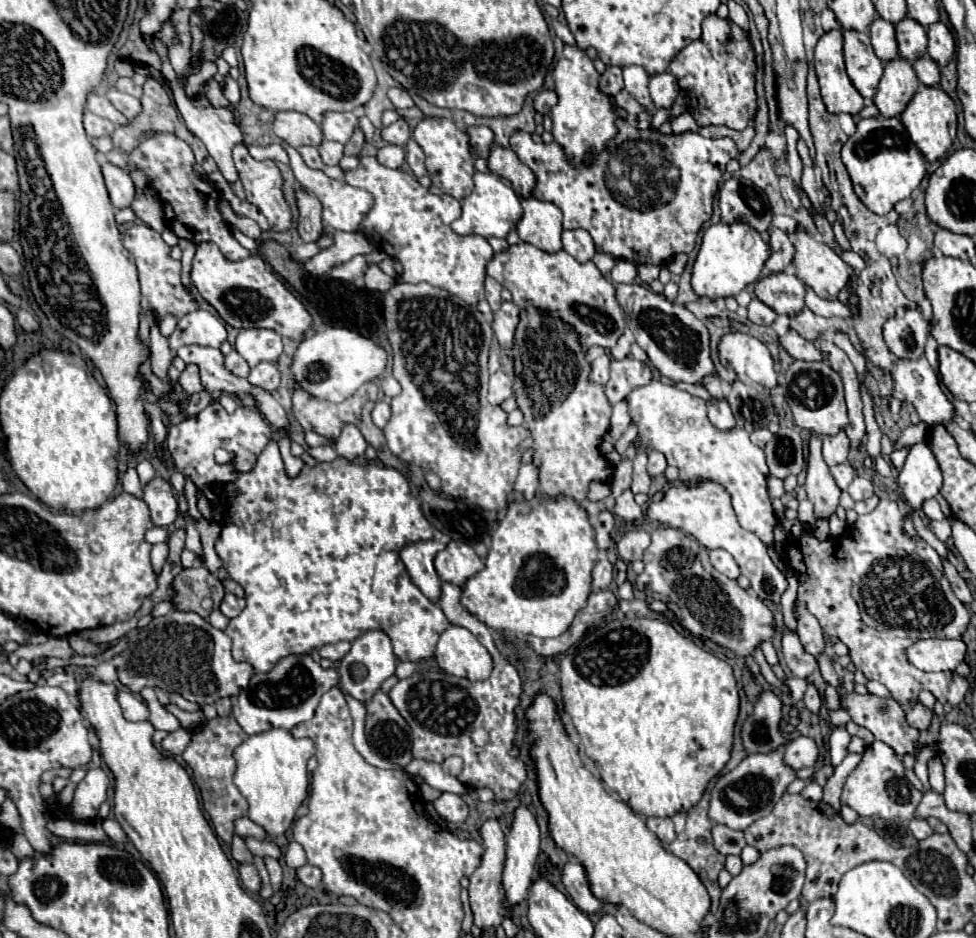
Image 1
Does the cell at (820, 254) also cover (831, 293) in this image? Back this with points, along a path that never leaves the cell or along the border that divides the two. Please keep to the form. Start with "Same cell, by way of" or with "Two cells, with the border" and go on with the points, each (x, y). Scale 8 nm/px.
Same cell, by way of (831, 285)

